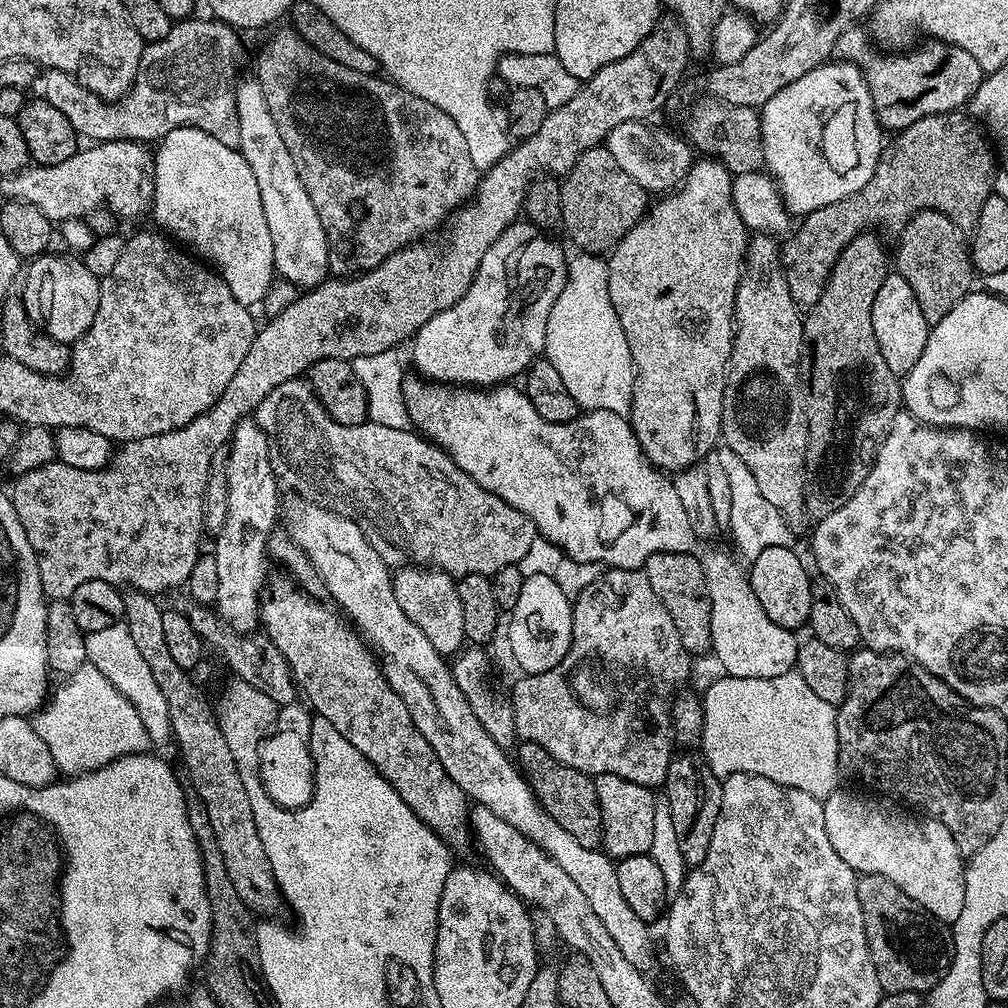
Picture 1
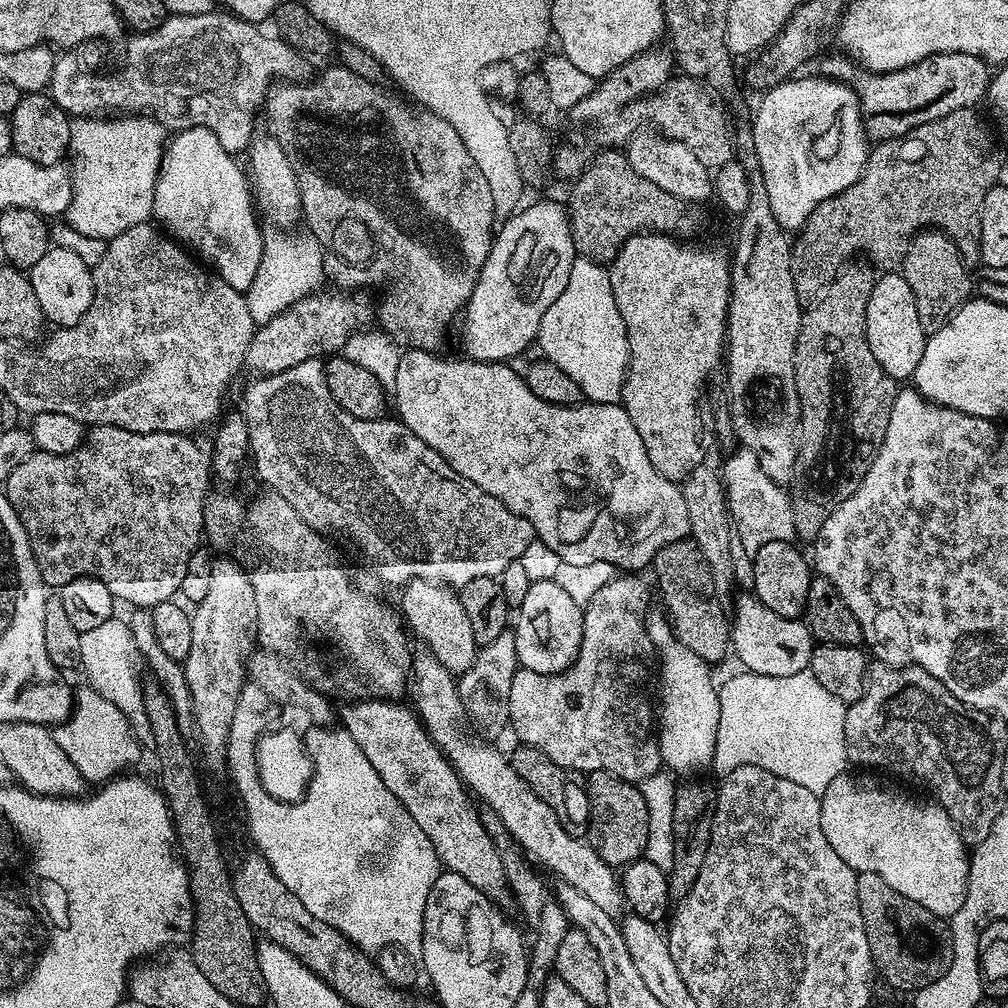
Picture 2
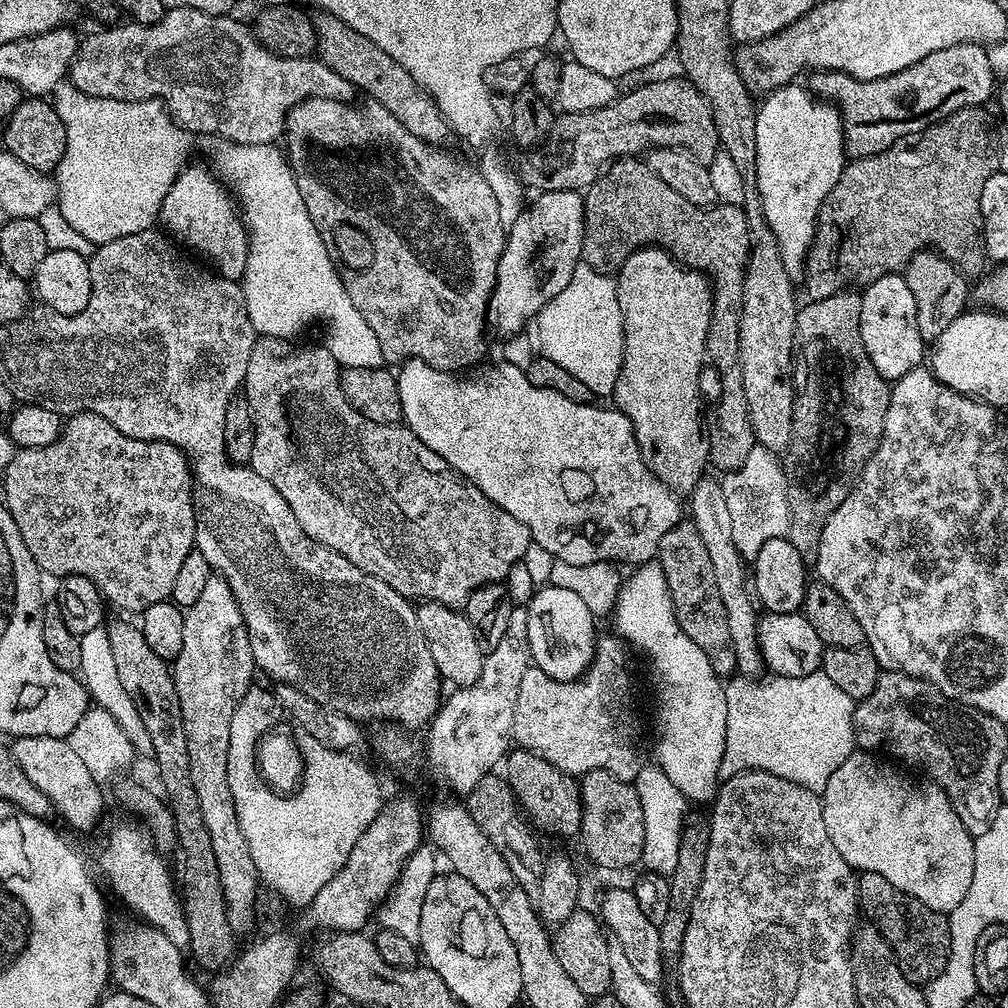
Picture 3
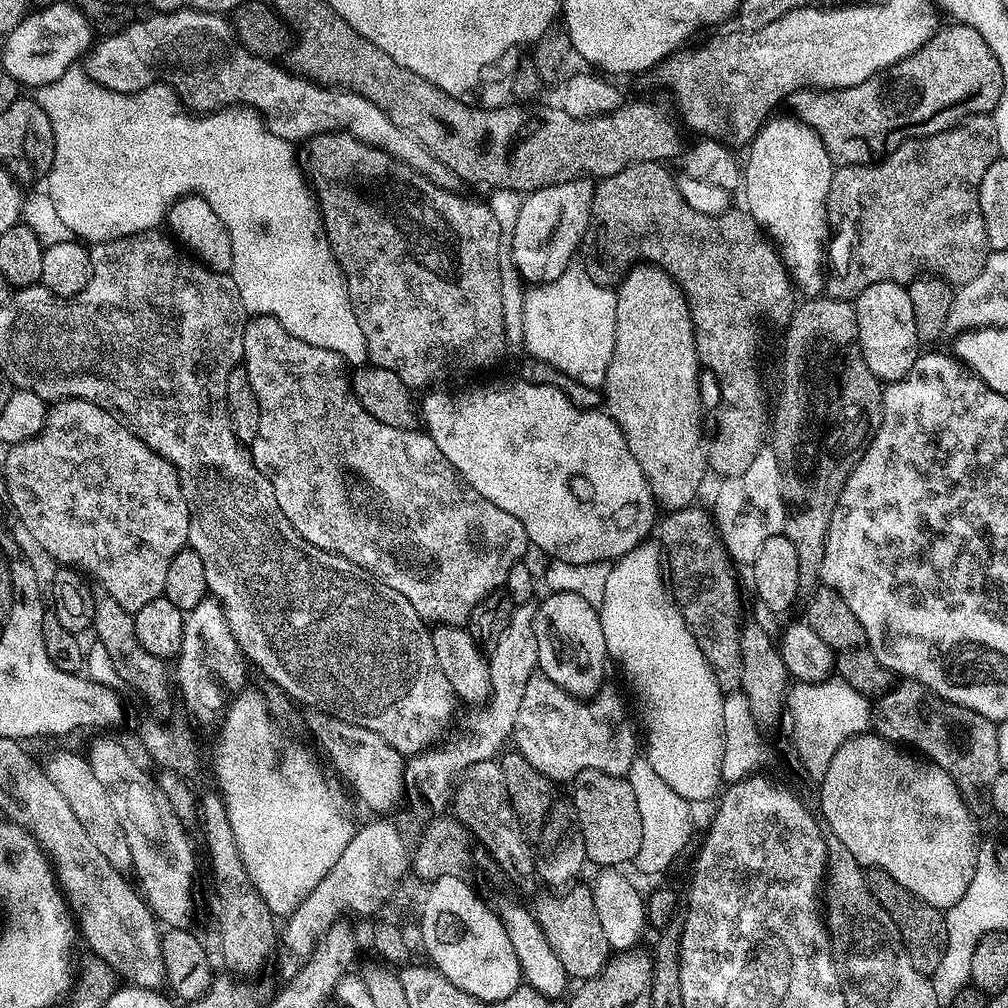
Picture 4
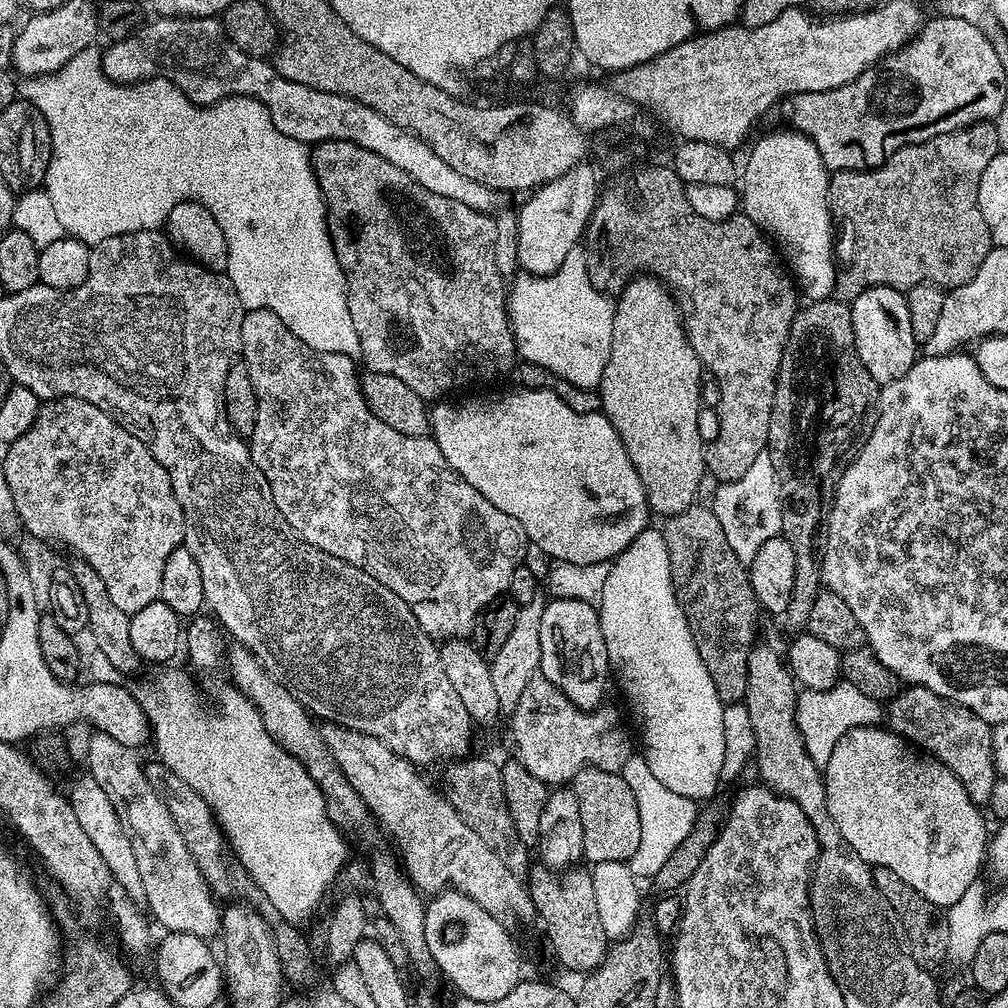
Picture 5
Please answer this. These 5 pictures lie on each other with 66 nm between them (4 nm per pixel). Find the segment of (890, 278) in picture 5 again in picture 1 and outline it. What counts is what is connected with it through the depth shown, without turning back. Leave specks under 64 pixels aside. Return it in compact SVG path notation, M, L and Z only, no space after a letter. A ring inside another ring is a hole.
M964 110L943 112L942 114L934 114L933 116L922 118L918 122L911 124L909 128L903 129L903 131L897 135L900 137L898 137L893 144L891 141L891 143L885 147L884 151L880 153L880 161L874 170L874 174L870 178L870 182L866 182L866 186L862 186L862 190L858 190L854 194L850 194L838 202L830 202L830 206L822 206L818 210L807 213L807 215L801 219L804 221L801 222L800 229L798 229L796 233L793 231L791 235L787 237L787 239L789 238L788 241L783 241L782 251L780 253L780 261L784 264L784 273L786 274L786 286L790 286L790 298L794 298L797 309L807 310L812 308L818 302L818 298L822 294L822 290L830 278L834 262L838 262L838 254L842 254L842 250L846 250L846 246L849 242L854 239L855 236L859 236L861 232L879 230L881 233L893 232L893 234L899 234L903 232L905 226L908 225L909 218L914 214L924 212L925 210L934 210L935 212L946 214L946 218L950 218L950 222L954 222L954 226L958 226L961 232L965 234L971 233L978 222L978 214L982 214L982 202L986 202L986 198L990 198L994 195L994 185L996 182L996 173L998 171L997 153L994 151L990 140L990 145L988 145L988 140L984 137L984 134L986 135L985 129L981 127L981 125L977 123L977 121L973 119L967 111Z

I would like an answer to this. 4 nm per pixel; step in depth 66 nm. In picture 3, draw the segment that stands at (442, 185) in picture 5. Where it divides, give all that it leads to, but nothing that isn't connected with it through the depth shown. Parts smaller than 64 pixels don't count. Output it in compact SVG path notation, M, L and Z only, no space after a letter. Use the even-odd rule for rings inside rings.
M169 8L165 11L161 20L153 24L137 24L135 22L120 22L115 26L101 27L101 32L92 32L88 37L79 41L76 49L76 56L73 57L70 65L70 83L80 92L85 92L91 96L98 98L114 98L115 100L155 100L157 98L163 100L164 107L168 109L168 113L172 115L172 120L181 128L193 134L199 132L214 132L218 136L228 142L239 142L241 144L272 144L281 139L284 131L284 118L288 115L295 104L301 100L309 100L310 98L330 98L331 100L347 100L351 101L354 95L354 89L350 82L346 82L346 78L342 78L338 74L334 74L334 70L330 70L330 66L326 66L324 61L312 56L281 56L278 52L272 52L256 39L253 29L248 28L240 20L235 20L235 15L215 16L214 14L202 14L202 10L194 10L193 8Z

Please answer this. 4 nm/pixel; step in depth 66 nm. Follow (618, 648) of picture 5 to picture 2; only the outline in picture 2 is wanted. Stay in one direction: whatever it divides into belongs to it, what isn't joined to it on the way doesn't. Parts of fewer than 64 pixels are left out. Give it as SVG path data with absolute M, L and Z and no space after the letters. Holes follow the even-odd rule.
M663 615L656 616L647 621L646 627L648 629L648 637L652 640L653 649L658 653L658 660L660 656L660 708L658 704L658 739L660 742L660 759L663 767L669 773L677 774L681 772L684 778L692 778L695 772L708 772L712 767L712 759L714 758L714 742L718 738L718 710L720 709L720 694L718 691L717 681L712 681L713 669L702 658L698 658L698 654L694 654L694 650L688 650L686 646L682 646L682 642L678 642L672 634L672 625L668 623Z

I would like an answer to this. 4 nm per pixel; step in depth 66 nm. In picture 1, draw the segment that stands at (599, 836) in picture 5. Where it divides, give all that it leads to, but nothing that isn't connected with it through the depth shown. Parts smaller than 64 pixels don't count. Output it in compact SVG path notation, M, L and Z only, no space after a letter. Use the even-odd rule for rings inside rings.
M598 774L594 777L598 806L602 814L602 848L609 857L622 861L628 856L651 853L654 842L654 814L657 793L638 782L618 778L618 774Z

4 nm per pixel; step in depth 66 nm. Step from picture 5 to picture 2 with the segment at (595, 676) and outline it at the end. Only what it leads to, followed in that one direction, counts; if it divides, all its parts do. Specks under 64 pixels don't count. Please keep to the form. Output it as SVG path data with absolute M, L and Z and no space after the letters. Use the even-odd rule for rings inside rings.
M554 580L532 582L530 590L526 590L526 599L514 616L519 667L538 674L565 672L576 661L585 627L583 607L576 604L566 590L562 590Z

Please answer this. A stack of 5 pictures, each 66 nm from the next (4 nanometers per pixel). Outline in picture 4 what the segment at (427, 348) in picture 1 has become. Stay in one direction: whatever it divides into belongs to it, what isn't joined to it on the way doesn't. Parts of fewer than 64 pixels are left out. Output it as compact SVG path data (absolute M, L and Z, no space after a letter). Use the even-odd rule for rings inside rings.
M581 178L562 182L558 186L543 188L537 192L529 192L521 199L518 210L518 226L514 226L514 234L512 235L512 262L520 272L521 281L532 286L549 284L568 271L573 263L572 255L574 257L577 255L588 229L593 187L591 179Z

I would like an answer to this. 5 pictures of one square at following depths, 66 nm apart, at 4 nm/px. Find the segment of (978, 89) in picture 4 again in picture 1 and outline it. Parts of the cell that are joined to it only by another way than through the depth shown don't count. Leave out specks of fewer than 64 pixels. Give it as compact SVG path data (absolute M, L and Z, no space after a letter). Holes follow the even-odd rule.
M860 26L848 28L838 42L834 42L835 59L857 64L863 71L874 98L874 110L881 129L903 130L927 116L957 111L971 101L985 80L986 74L971 54L966 54L966 50L953 44L943 44L941 40L929 39L924 43L928 44L913 52L904 50L899 54L889 54L877 47L869 33L865 29L863 32Z

